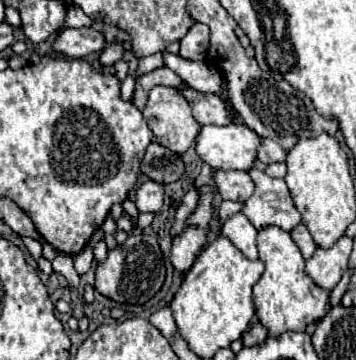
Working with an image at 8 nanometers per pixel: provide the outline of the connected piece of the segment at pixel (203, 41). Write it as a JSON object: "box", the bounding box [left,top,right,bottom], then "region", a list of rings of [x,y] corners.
{"box":[180,22,208,60],"region":[[[194,22],[180,40],[180,56],[186,60],[204,60],[208,48],[208,26]]]}

